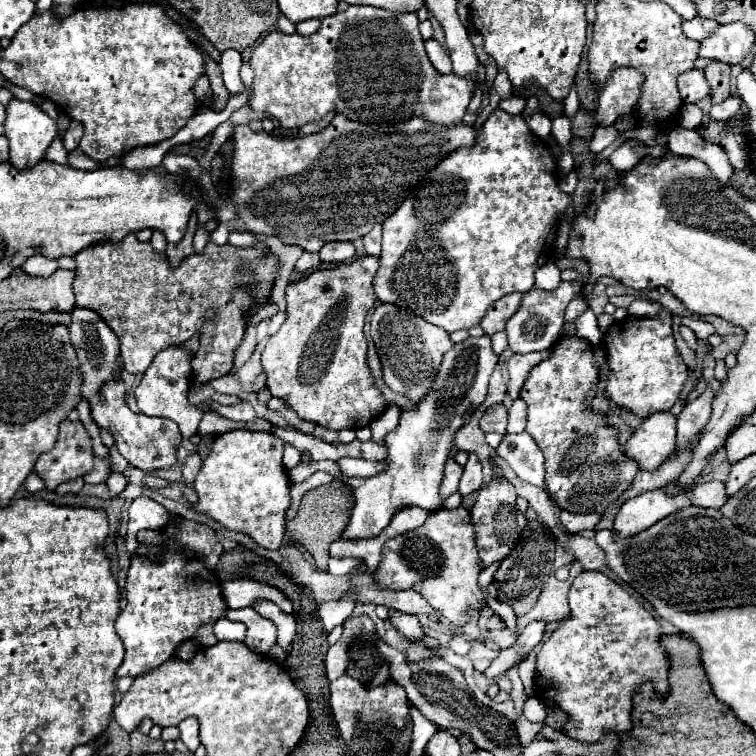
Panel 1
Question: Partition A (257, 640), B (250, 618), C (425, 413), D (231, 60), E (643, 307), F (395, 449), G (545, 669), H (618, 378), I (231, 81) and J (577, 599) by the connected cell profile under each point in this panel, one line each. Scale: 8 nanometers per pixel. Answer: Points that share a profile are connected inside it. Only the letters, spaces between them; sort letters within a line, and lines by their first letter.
A B
C F
D I
E
G J
H

